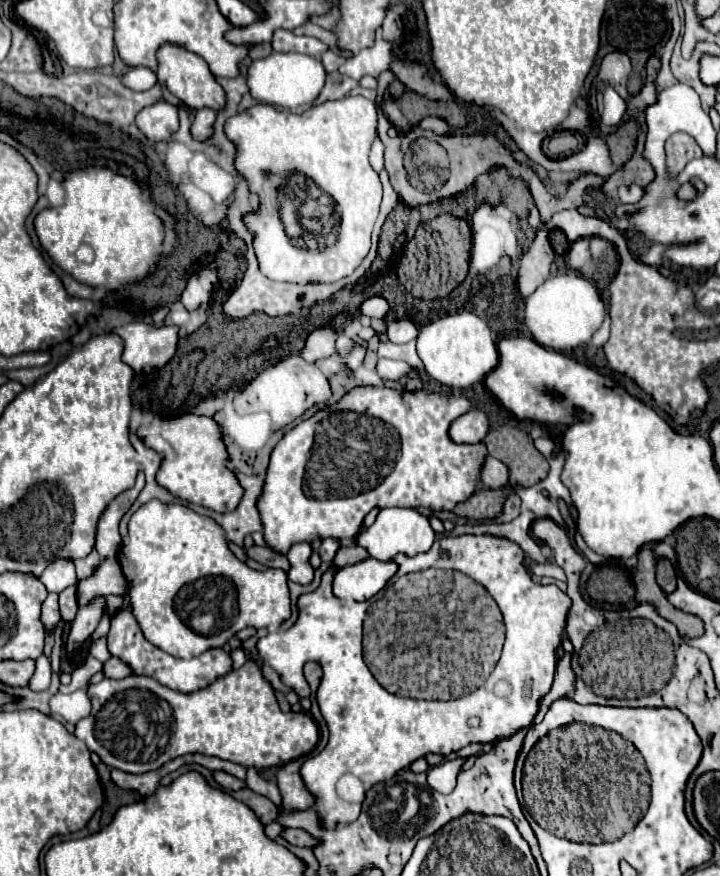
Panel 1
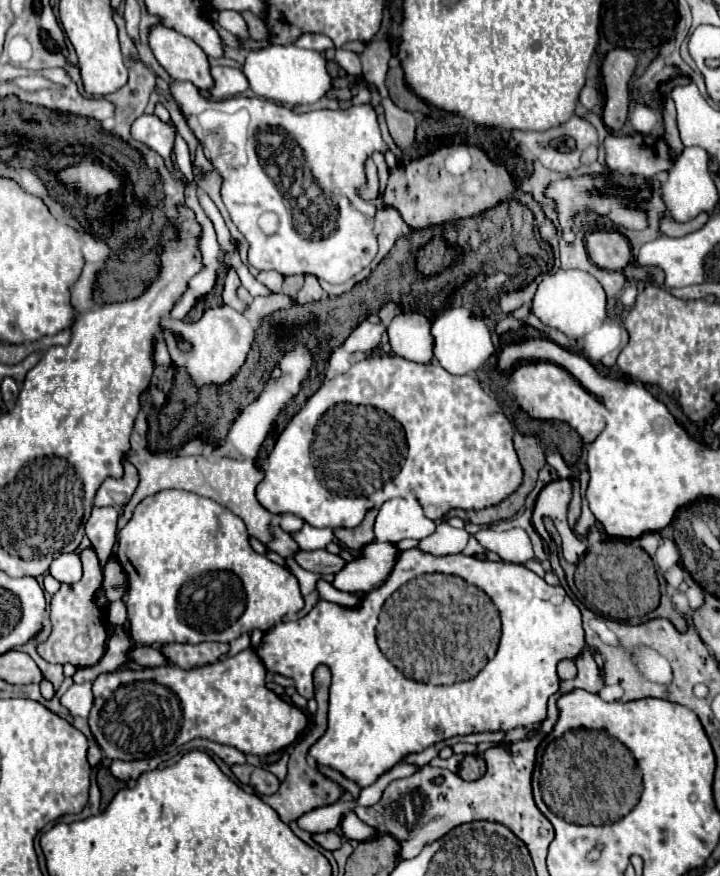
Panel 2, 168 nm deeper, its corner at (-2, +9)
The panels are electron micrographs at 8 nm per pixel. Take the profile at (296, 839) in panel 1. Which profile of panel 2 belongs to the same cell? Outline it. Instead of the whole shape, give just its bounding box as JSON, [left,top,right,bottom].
[312,832,342,850]

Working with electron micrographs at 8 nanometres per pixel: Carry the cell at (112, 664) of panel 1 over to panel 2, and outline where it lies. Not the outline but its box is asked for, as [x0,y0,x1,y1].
[126,646,166,666]

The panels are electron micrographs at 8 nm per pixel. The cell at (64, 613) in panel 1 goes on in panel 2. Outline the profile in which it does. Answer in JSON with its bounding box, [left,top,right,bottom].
[38,550,106,668]

